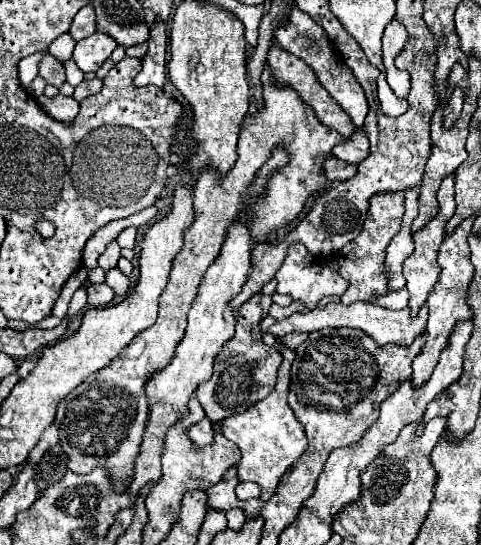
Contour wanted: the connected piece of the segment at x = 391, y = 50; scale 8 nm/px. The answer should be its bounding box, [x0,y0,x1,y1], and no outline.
[383,20,407,64]

